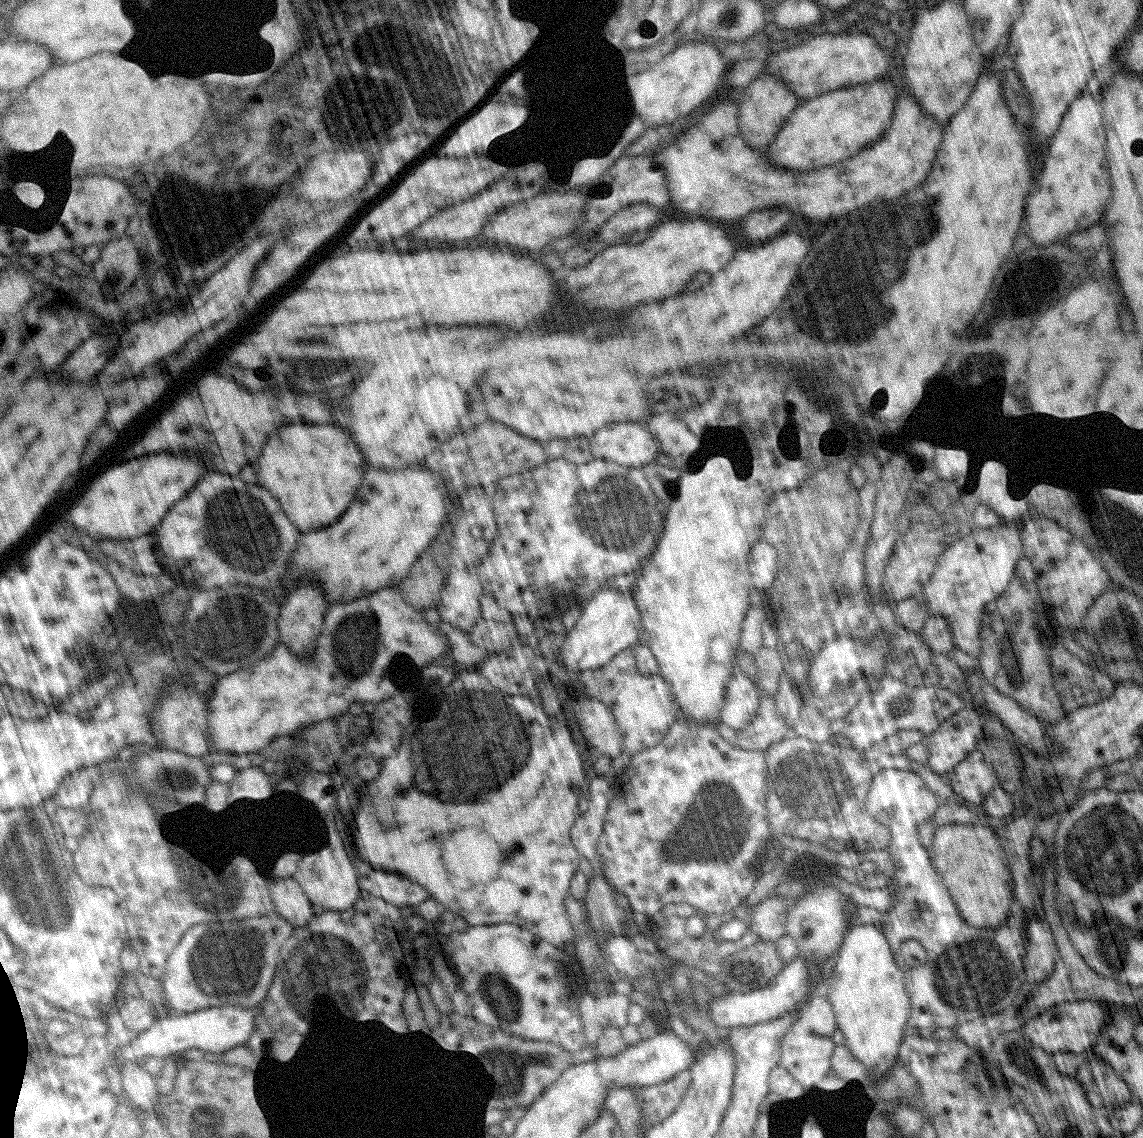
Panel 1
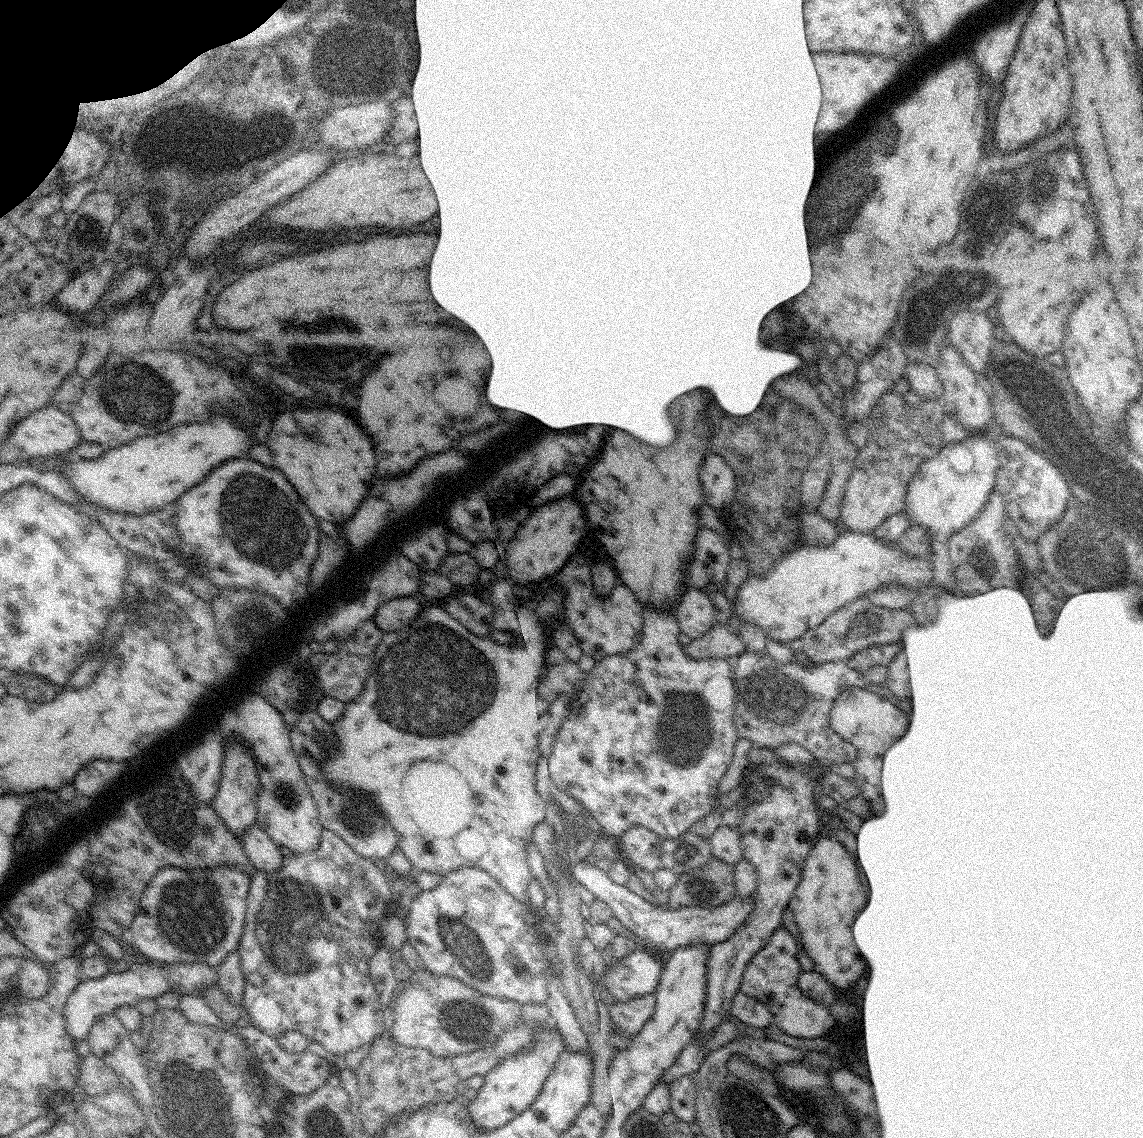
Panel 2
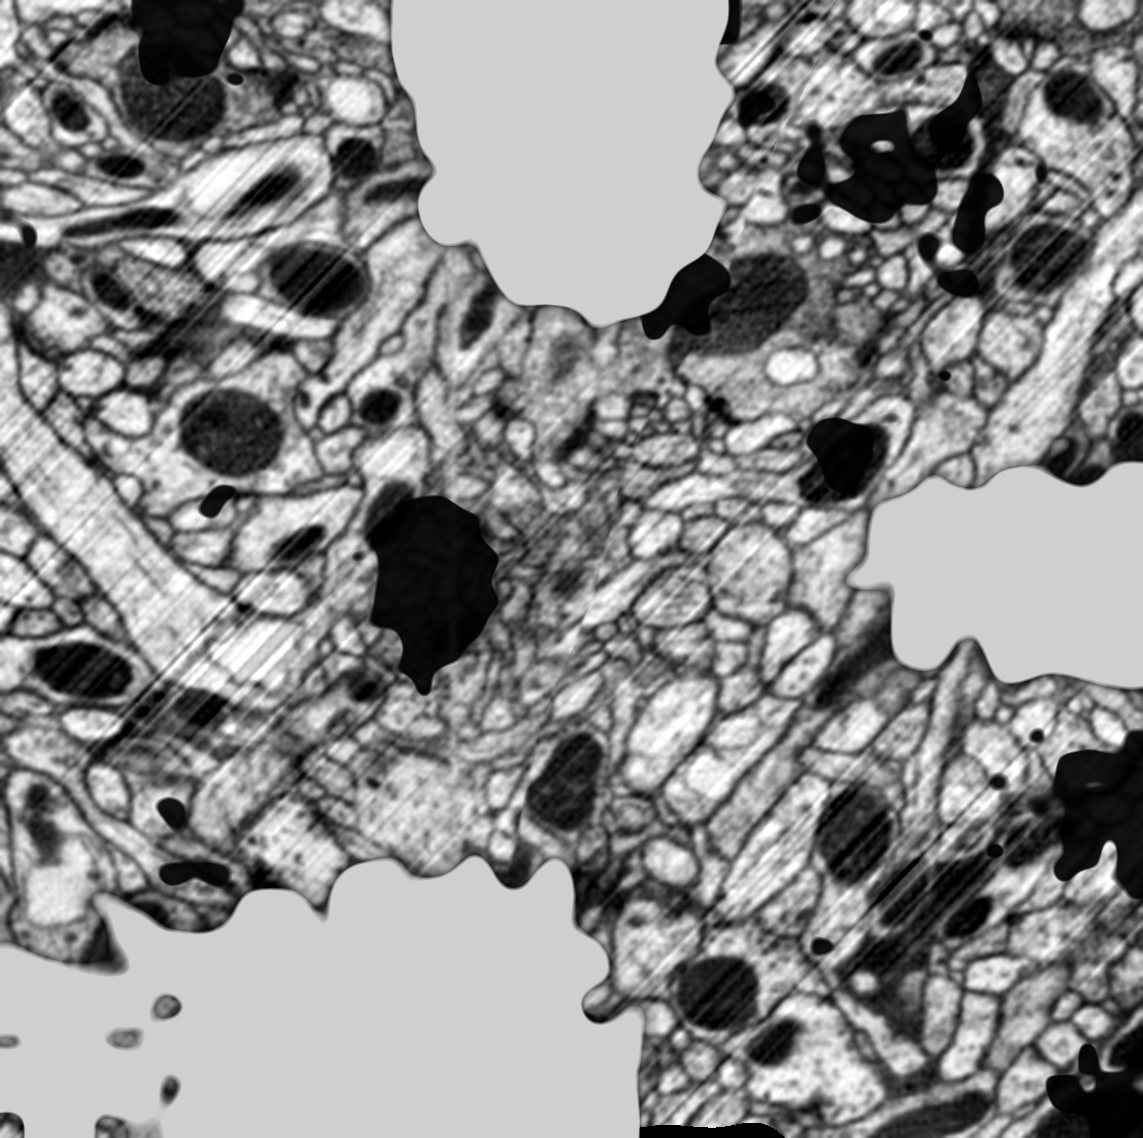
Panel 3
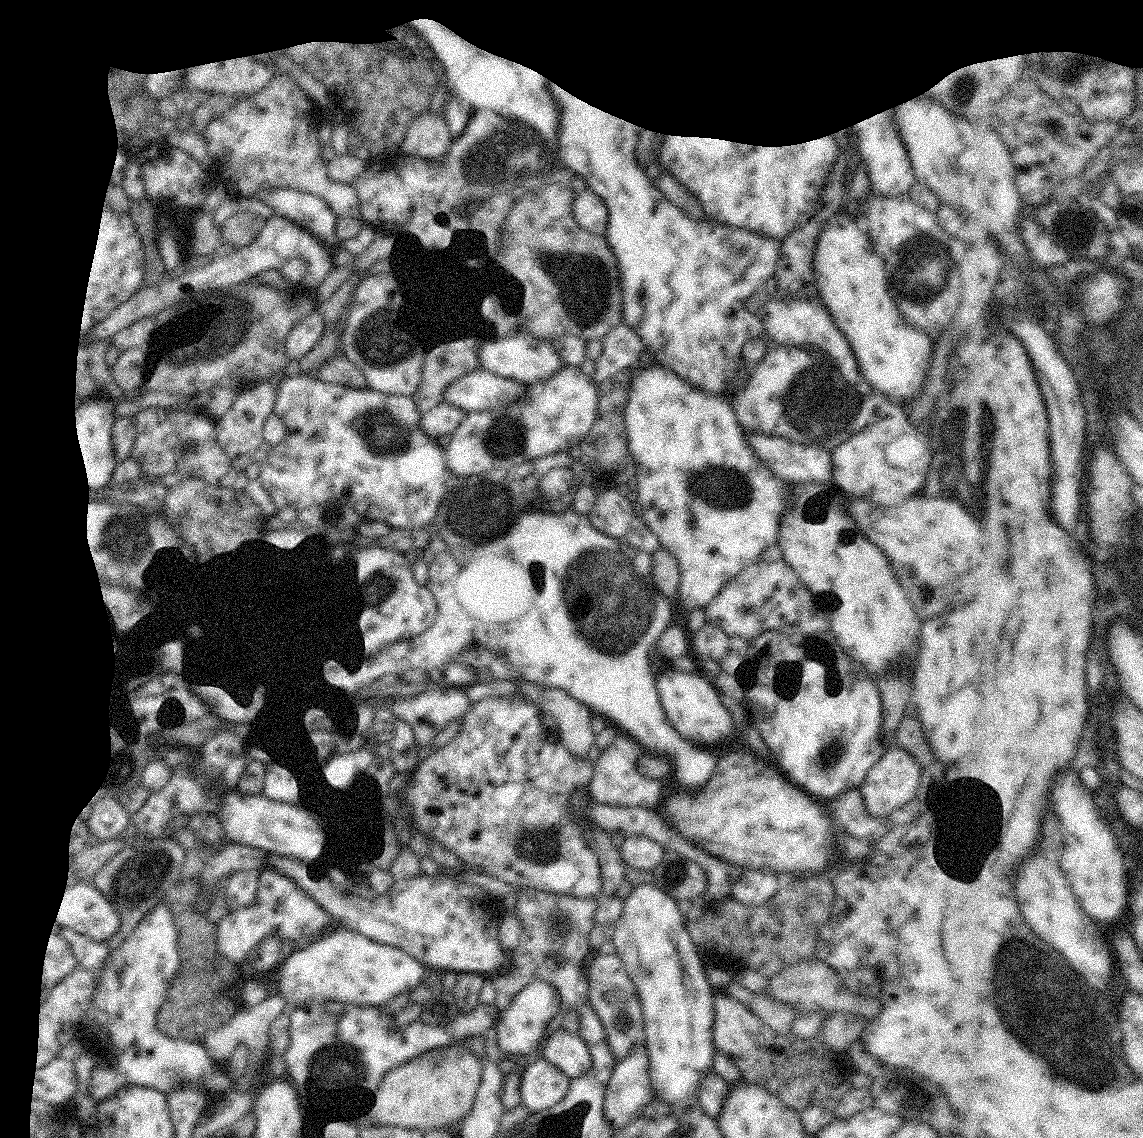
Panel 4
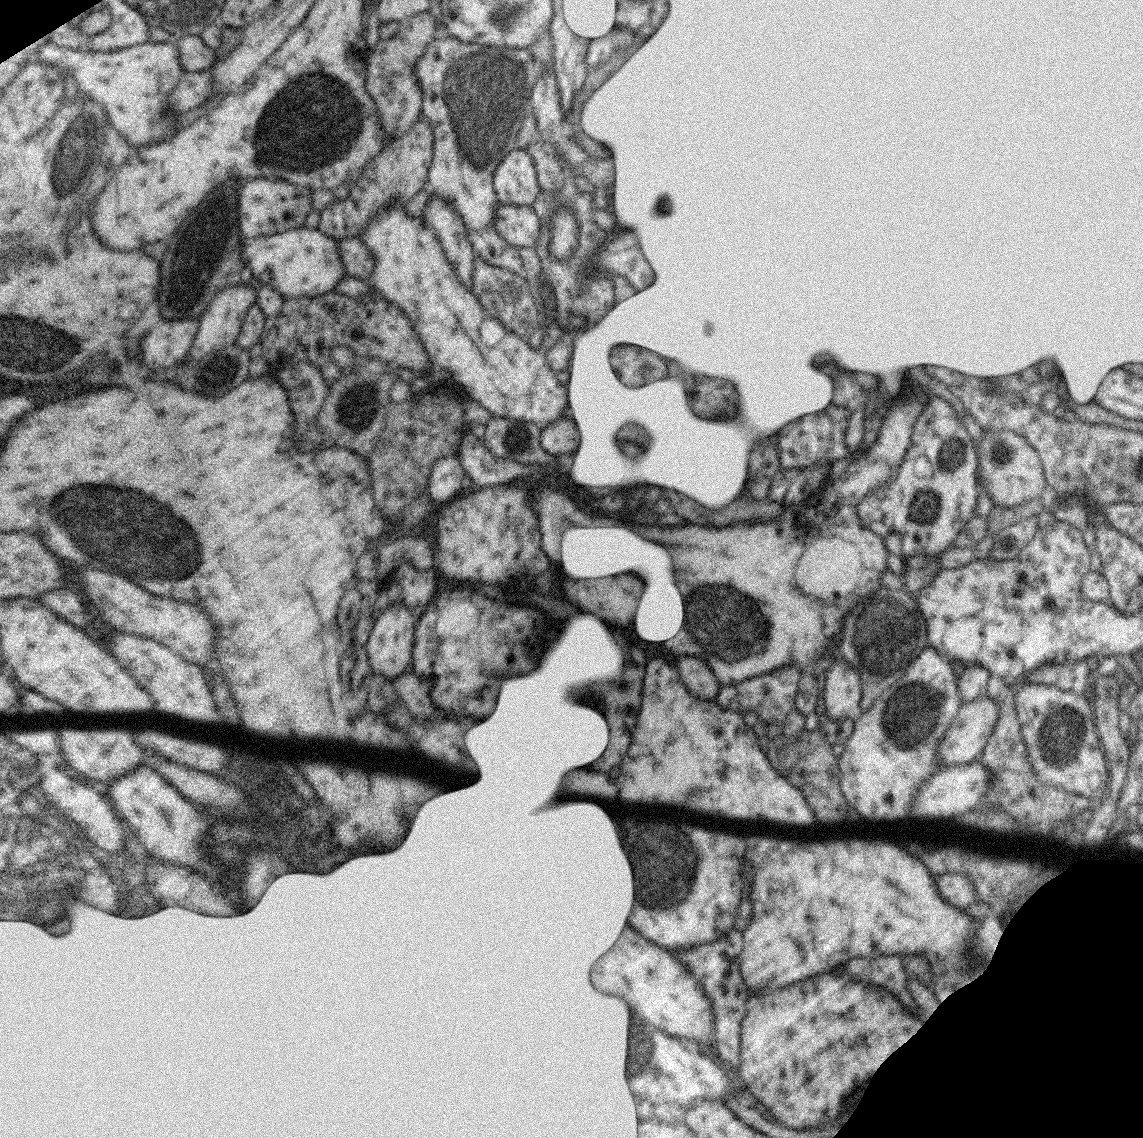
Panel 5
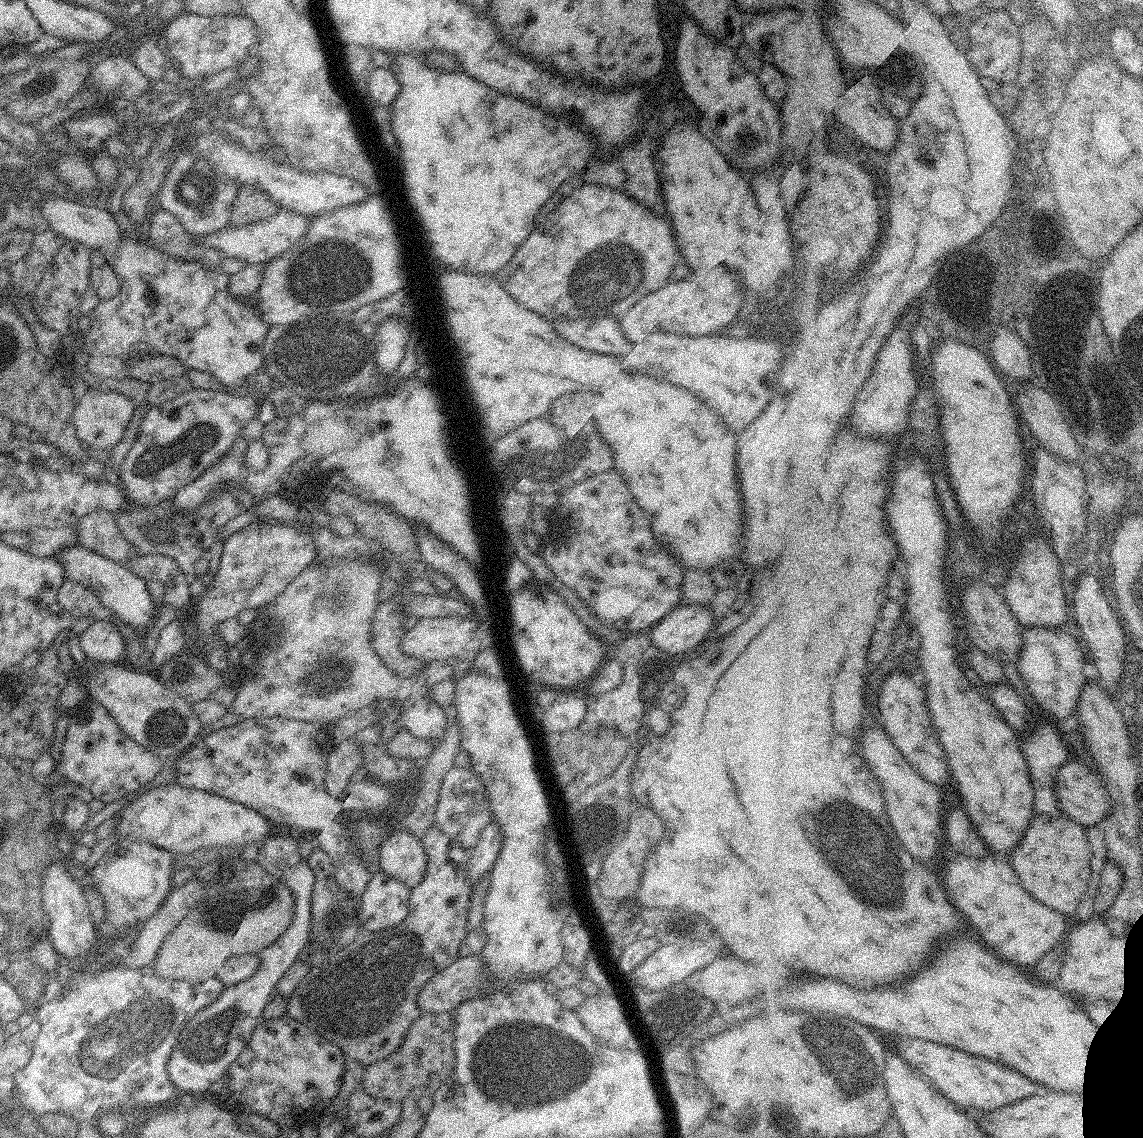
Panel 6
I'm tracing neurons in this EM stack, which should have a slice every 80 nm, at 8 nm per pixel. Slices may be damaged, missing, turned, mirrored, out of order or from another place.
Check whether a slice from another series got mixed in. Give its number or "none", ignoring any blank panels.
3

